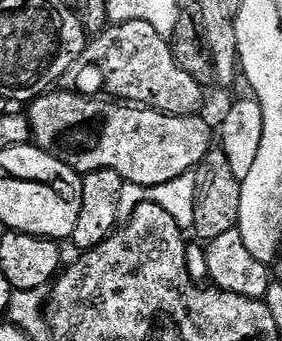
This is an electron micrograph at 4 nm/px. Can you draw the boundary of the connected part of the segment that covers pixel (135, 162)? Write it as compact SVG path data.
M68 90L37 97L31 104L29 127L35 147L42 152L48 152L51 156L56 156L58 160L68 164L74 172L86 174L97 170L113 170L123 181L131 183L132 180L133 183L139 184L140 189L145 189L164 184L178 176L188 175L199 167L205 154L213 147L211 132L201 117L199 114L170 116L164 112L157 112L154 108L120 106L103 98L80 96L78 92Z

